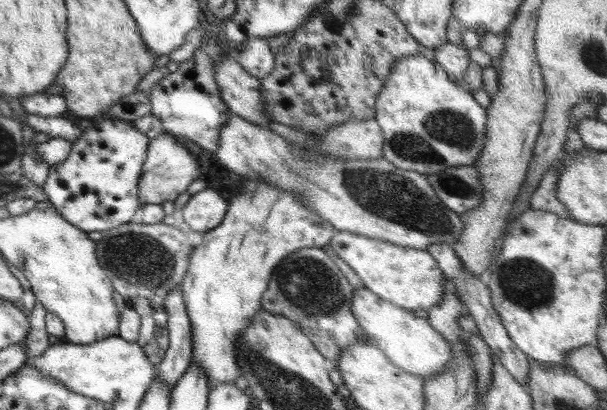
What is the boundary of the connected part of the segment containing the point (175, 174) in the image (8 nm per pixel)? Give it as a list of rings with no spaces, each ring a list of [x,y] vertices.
[[[157,136],[149,139],[148,154],[142,166],[142,176],[138,182],[138,199],[140,203],[161,204],[167,200],[175,201],[180,194],[188,190],[188,186],[200,179],[200,164],[190,148],[182,142],[176,142],[172,136]]]

